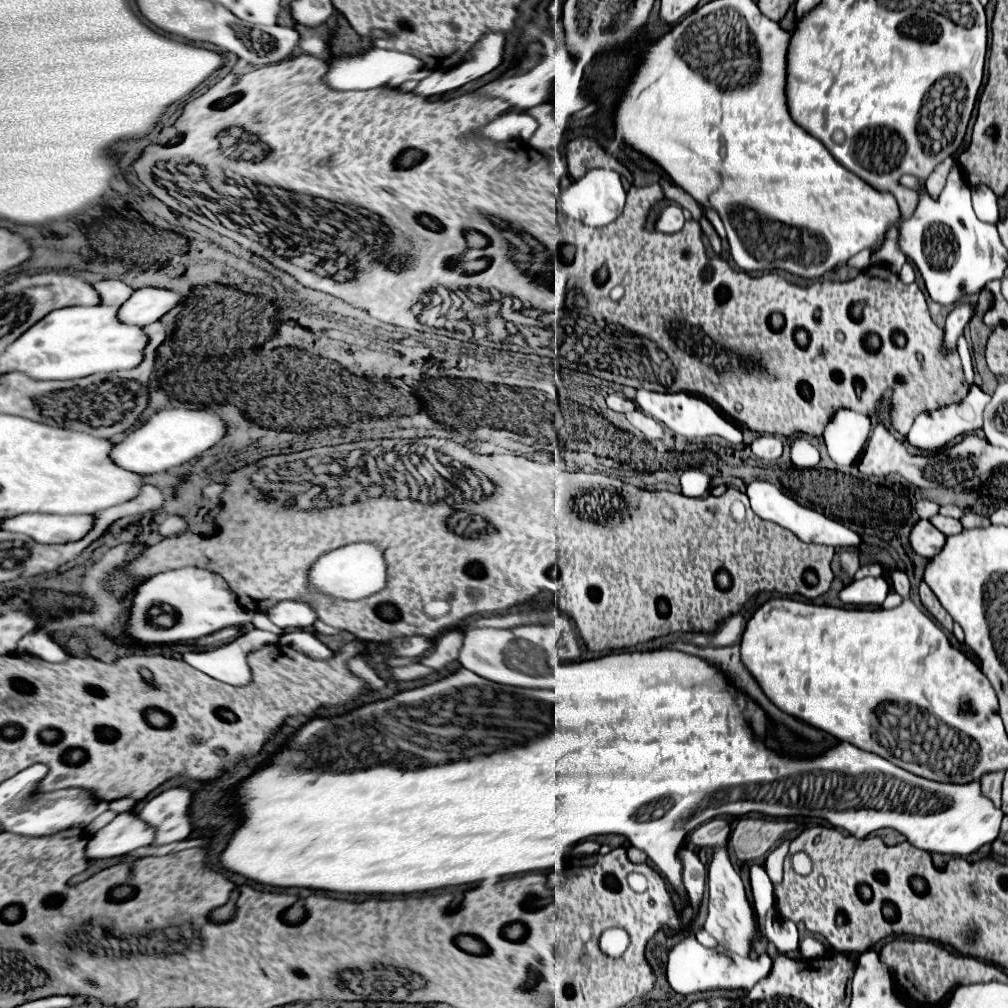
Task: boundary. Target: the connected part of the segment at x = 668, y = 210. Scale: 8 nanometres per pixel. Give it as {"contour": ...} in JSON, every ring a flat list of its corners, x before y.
{"contour":[[669,204,661,210,657,222,655,222,655,232,661,232,661,234,675,234,683,228,683,210,681,206,677,204]]}

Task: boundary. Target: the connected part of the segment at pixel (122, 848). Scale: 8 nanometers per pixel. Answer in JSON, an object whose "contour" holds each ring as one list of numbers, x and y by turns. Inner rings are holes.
{"contour":[[133,812,119,814,113,822,93,834,85,848,85,858,123,856,135,848,153,844,155,830,139,820]]}

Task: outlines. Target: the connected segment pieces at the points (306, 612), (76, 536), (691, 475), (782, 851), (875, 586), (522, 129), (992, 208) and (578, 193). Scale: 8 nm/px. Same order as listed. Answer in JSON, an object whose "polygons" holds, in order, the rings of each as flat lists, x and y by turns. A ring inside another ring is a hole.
{"polygons":[[[303,598,281,600,269,612,269,620,279,628,311,628,317,620,317,612,311,602]],[[21,514,3,520,1,528,23,532,39,544,69,544,81,540,95,526,93,514,55,516,55,514]],[[689,468,680,476,681,492,687,497,702,497,709,492,711,477,697,468]],[[783,840,765,860,765,870,767,874,771,876,773,882,781,882,781,876,783,876,783,860,787,856,787,850,789,850,789,842,791,840],[779,878,779,880,777,880]],[[863,578,845,586,839,592,839,600,849,606,881,606,889,592,887,580,881,578]],[[501,114,493,122,481,126,479,134,487,140,505,142,513,138,521,138,529,142,533,132,537,130,537,120,531,116,517,116,517,114]],[[981,184,971,188,972,205,975,214,983,222,997,222,999,220,999,208,997,208,997,196,987,186]],[[594,168,589,170,583,178,574,181,567,190,563,190,561,196,557,198,555,206,557,206,559,214,579,220,585,226,603,228,621,216,626,202,626,191,622,187,620,174,614,170],[609,190,611,190,612,196,609,196]]]}

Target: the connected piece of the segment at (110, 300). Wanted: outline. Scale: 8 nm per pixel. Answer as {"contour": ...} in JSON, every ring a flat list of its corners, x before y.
{"contour":[[103,280,103,282,97,282,95,290,101,294,101,302,103,304,115,304,115,306,121,306,123,302,127,302,131,298,131,294,135,292,123,280]]}

